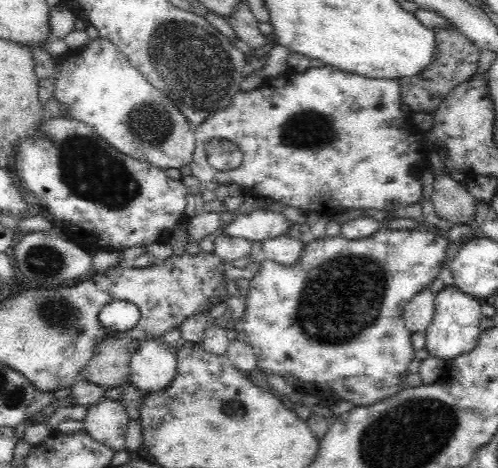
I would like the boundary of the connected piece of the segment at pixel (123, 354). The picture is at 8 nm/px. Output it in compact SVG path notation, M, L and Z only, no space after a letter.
M113 337L101 340L95 348L93 356L80 374L88 382L103 389L130 384L131 354L126 341Z

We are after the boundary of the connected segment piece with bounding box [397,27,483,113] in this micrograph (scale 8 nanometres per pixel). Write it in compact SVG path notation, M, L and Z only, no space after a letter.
M434 28L437 33L437 58L428 70L410 79L397 79L400 85L401 101L408 104L410 110L415 112L433 113L451 90L462 81L469 78L478 68L478 60L482 50L470 39L453 28Z

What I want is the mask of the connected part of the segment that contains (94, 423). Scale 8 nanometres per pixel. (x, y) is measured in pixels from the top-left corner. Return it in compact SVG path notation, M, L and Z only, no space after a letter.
M103 398L98 404L87 408L87 414L83 418L83 431L114 452L127 450L125 440L129 420L130 417L119 400Z

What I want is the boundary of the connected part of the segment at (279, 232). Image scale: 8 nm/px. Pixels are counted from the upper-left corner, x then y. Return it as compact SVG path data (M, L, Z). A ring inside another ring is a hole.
M260 208L248 214L235 213L233 220L226 224L222 235L243 238L252 242L273 239L286 235L293 222L286 219L284 213Z

